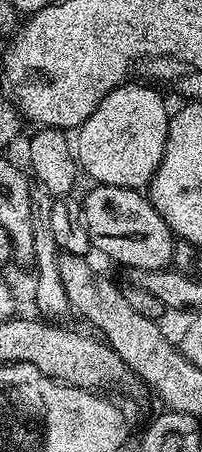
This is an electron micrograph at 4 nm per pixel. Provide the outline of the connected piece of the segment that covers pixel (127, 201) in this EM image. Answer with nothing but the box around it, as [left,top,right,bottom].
[80,185,176,269]

